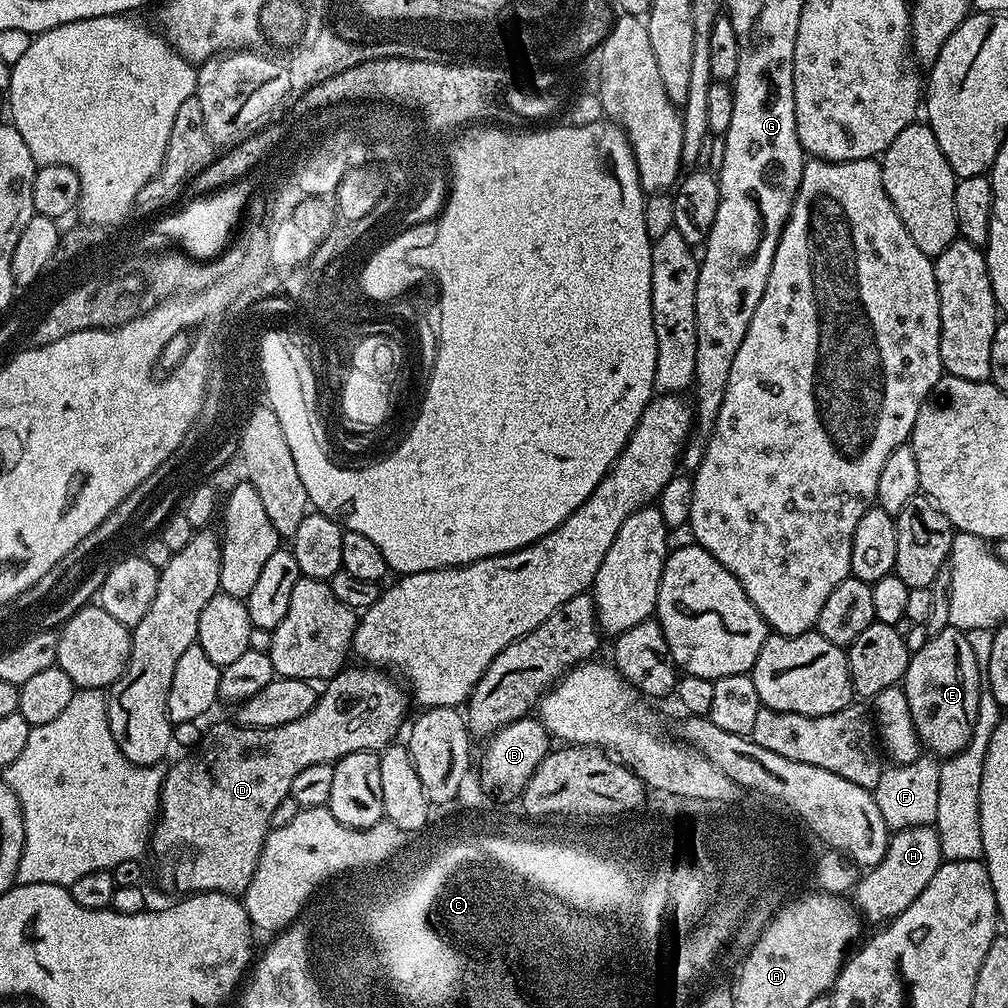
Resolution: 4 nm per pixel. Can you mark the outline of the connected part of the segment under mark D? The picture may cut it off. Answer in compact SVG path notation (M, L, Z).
M371 666L356 667L360 668L345 667L340 673L327 681L323 685L324 692L322 688L322 691L317 695L316 705L306 714L302 714L302 718L298 718L294 722L286 722L286 726L274 726L273 728L245 728L235 722L216 724L209 732L207 730L203 733L199 743L189 751L193 751L189 756L182 757L172 769L169 767L165 771L164 785L160 791L160 811L150 837L151 855L156 855L156 860L160 863L156 868L156 876L160 879L162 887L169 888L172 892L180 892L176 894L224 892L227 896L236 896L237 894L247 893L270 831L270 814L274 814L274 809L278 806L278 802L282 802L282 798L290 795L294 778L298 778L298 774L310 766L333 765L346 754L354 754L355 752L375 752L379 754L399 737L396 735L399 734L400 727L402 727L401 732L405 727L404 715L408 712L408 704L410 705L409 693L387 671Z

